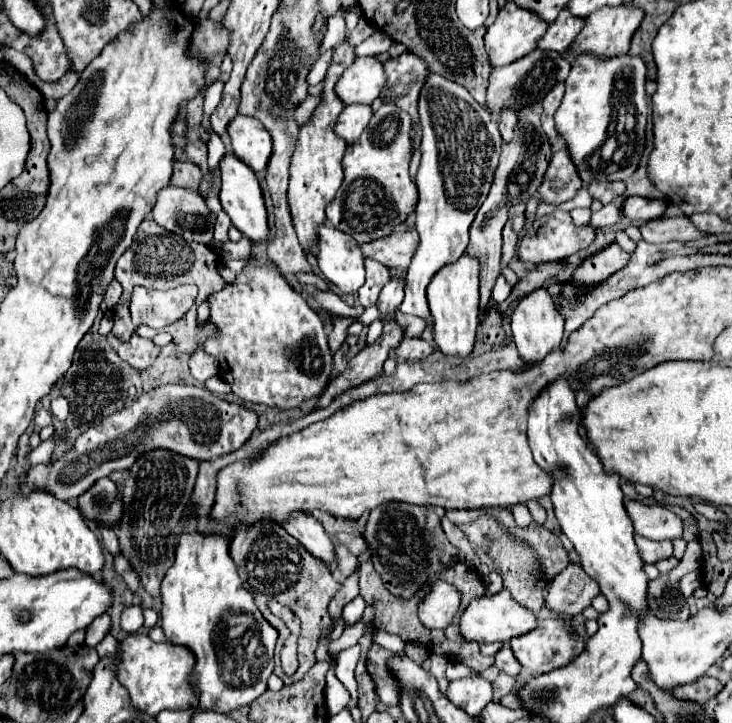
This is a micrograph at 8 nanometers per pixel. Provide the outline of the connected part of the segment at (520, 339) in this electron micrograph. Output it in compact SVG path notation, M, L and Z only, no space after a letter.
M537 289L523 297L511 315L511 329L513 329L513 341L517 345L519 357L523 359L525 367L531 367L531 363L539 363L545 359L547 353L555 351L561 345L563 337L563 317L557 311L551 295L545 289Z

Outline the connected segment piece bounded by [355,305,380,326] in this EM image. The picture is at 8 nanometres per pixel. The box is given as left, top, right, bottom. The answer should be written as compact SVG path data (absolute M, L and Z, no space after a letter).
M374 305L374 306L368 307L361 315L355 317L355 321L362 323L364 326L368 326L374 320L378 319L379 314L380 313L379 313L378 307Z

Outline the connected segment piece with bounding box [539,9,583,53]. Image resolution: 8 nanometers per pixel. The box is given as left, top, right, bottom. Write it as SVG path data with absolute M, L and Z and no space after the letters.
M563 9L555 23L547 27L547 33L539 39L541 51L557 51L563 53L579 35L579 29L583 29L583 19L571 17L567 9Z

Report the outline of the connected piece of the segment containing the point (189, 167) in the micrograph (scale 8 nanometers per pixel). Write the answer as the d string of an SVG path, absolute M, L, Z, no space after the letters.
M175 163L173 165L173 175L171 175L171 185L175 187L185 187L185 189L195 189L199 187L201 181L201 171L193 163Z

